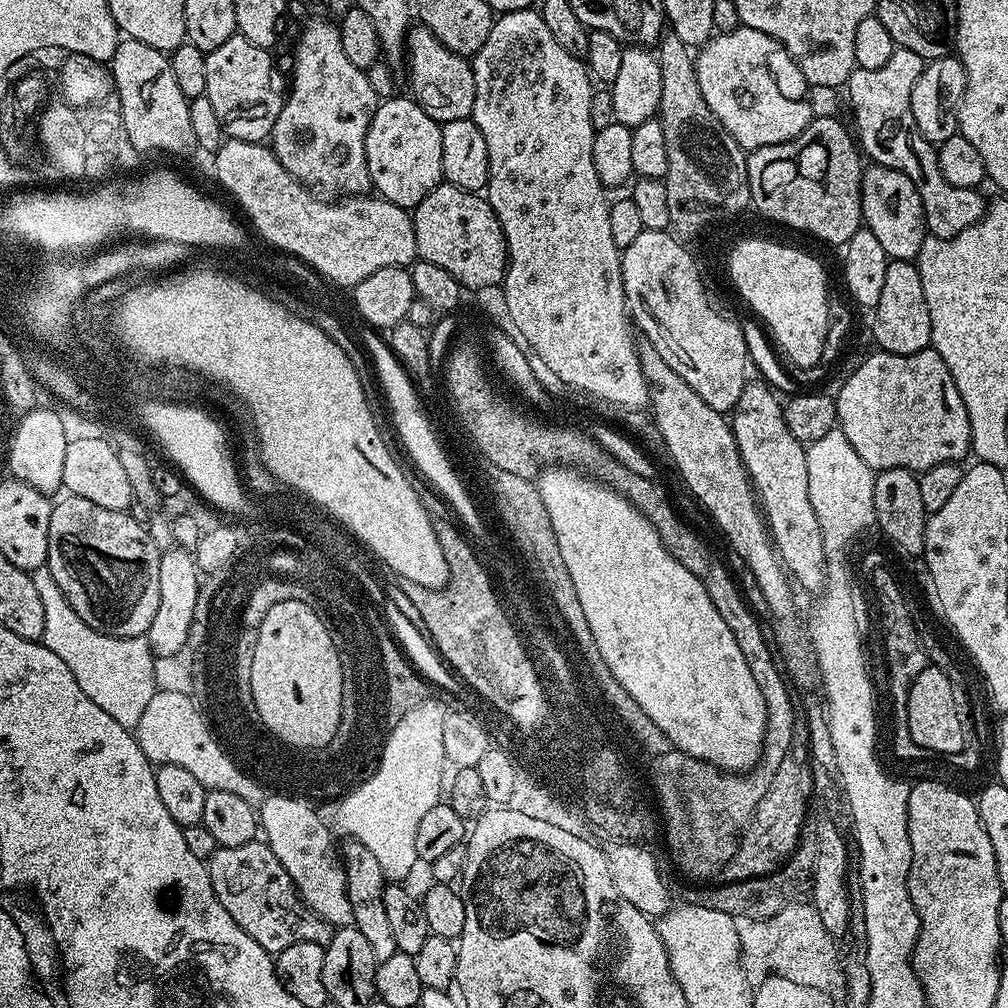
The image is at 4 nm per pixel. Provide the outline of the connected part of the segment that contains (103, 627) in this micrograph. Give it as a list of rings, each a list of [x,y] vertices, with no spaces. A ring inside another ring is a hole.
[[[61,495],[53,503],[50,514],[47,567],[58,582],[58,590],[66,594],[66,602],[74,606],[78,618],[107,636],[142,636],[147,633],[158,610],[158,566],[160,551],[150,538],[147,527],[128,512],[105,510],[86,498]]]

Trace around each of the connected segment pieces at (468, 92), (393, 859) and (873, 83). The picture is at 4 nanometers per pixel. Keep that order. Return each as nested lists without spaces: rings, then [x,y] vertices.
[[[416,22],[409,27],[408,39],[406,41],[406,65],[408,64],[408,80],[412,83],[411,95],[414,97],[416,105],[419,106],[430,118],[434,118],[437,124],[446,122],[458,122],[467,120],[474,110],[474,74],[471,63],[465,57],[460,56],[454,50],[442,46],[438,38],[426,25]]]
[[[437,699],[433,704],[424,704],[423,708],[416,708],[411,711],[412,716],[404,716],[400,720],[400,728],[388,732],[389,741],[387,752],[384,752],[384,768],[380,768],[380,776],[372,780],[372,784],[362,782],[357,784],[351,792],[345,796],[347,804],[344,804],[343,811],[340,811],[340,825],[344,829],[344,836],[350,840],[362,842],[367,846],[374,858],[382,865],[384,879],[388,882],[403,882],[413,869],[416,862],[416,847],[414,842],[418,839],[418,826],[423,816],[434,810],[434,806],[441,803],[440,787],[446,784],[444,768],[446,761],[442,750],[442,722],[446,715],[446,708]]]
[[[896,48],[886,66],[878,66],[878,70],[853,67],[846,76],[846,93],[852,103],[852,116],[856,119],[854,136],[863,155],[872,164],[881,164],[906,174],[906,178],[914,182],[918,198],[922,198],[927,235],[949,240],[982,219],[986,200],[979,196],[981,193],[977,189],[950,186],[950,182],[942,178],[937,149],[929,140],[922,138],[914,122],[914,110],[910,110],[910,90],[914,90],[914,82],[918,82],[918,74],[922,74],[925,63],[921,56],[914,54],[914,50]]]

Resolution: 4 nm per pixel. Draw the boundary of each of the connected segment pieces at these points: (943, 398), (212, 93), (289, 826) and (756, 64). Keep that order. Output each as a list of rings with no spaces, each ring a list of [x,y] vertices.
[[[931,346],[905,356],[879,350],[873,353],[845,378],[840,393],[834,396],[838,430],[846,434],[850,446],[858,450],[858,458],[873,470],[909,468],[917,474],[942,462],[954,464],[963,461],[963,456],[967,457],[972,451],[970,414],[966,414],[962,394],[958,394],[958,386],[954,386],[946,362],[942,362]]]
[[[239,34],[226,38],[218,50],[206,55],[206,90],[204,95],[210,98],[214,106],[214,114],[218,114],[218,122],[222,126],[225,137],[234,140],[250,140],[264,142],[272,135],[274,122],[278,122],[278,114],[282,114],[282,106],[286,95],[286,76],[276,69],[272,61],[273,53],[262,46],[254,46],[245,36]]]
[[[283,794],[269,795],[269,800],[258,808],[258,824],[268,849],[290,874],[294,886],[300,891],[304,905],[336,928],[352,924],[352,907],[346,894],[346,874],[338,844],[325,824],[325,818],[303,798]]]
[[[736,26],[733,32],[724,32],[721,36],[720,33],[713,35],[712,39],[695,53],[698,86],[702,86],[702,98],[706,98],[706,106],[714,110],[714,118],[722,122],[724,129],[745,150],[774,146],[792,140],[802,134],[802,130],[806,130],[806,126],[814,119],[807,93],[793,92],[788,84],[780,88],[779,82],[776,81],[775,59],[784,55],[784,48],[774,38],[743,26]]]

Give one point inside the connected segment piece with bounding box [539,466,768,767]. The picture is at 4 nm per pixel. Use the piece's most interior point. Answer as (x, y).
(652, 620)

